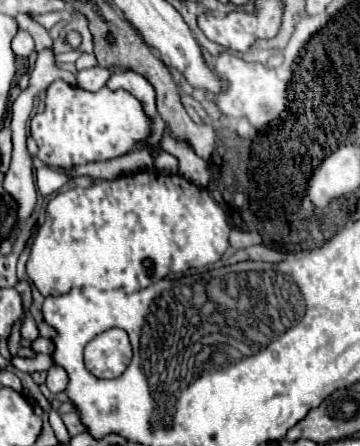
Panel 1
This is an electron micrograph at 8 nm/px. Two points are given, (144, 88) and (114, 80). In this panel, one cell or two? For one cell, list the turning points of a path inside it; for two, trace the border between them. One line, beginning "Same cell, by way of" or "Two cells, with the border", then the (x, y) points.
Same cell, by way of (134, 79)

